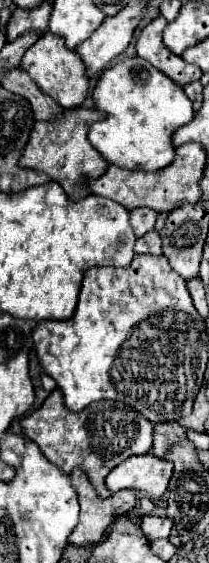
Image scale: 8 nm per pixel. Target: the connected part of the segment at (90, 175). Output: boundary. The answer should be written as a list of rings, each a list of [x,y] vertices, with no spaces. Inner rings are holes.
[[[72,108],[72,110],[64,110],[64,114],[60,118],[36,122],[32,128],[30,140],[24,148],[24,154],[20,158],[22,168],[32,168],[32,170],[50,174],[52,180],[62,184],[62,188],[66,190],[66,194],[72,200],[80,200],[80,198],[88,196],[90,194],[90,190],[86,186],[88,180],[100,178],[108,168],[108,162],[92,148],[92,144],[86,138],[86,134],[90,130],[88,110],[90,110],[90,124],[104,118],[104,112],[100,112],[96,108]]]

